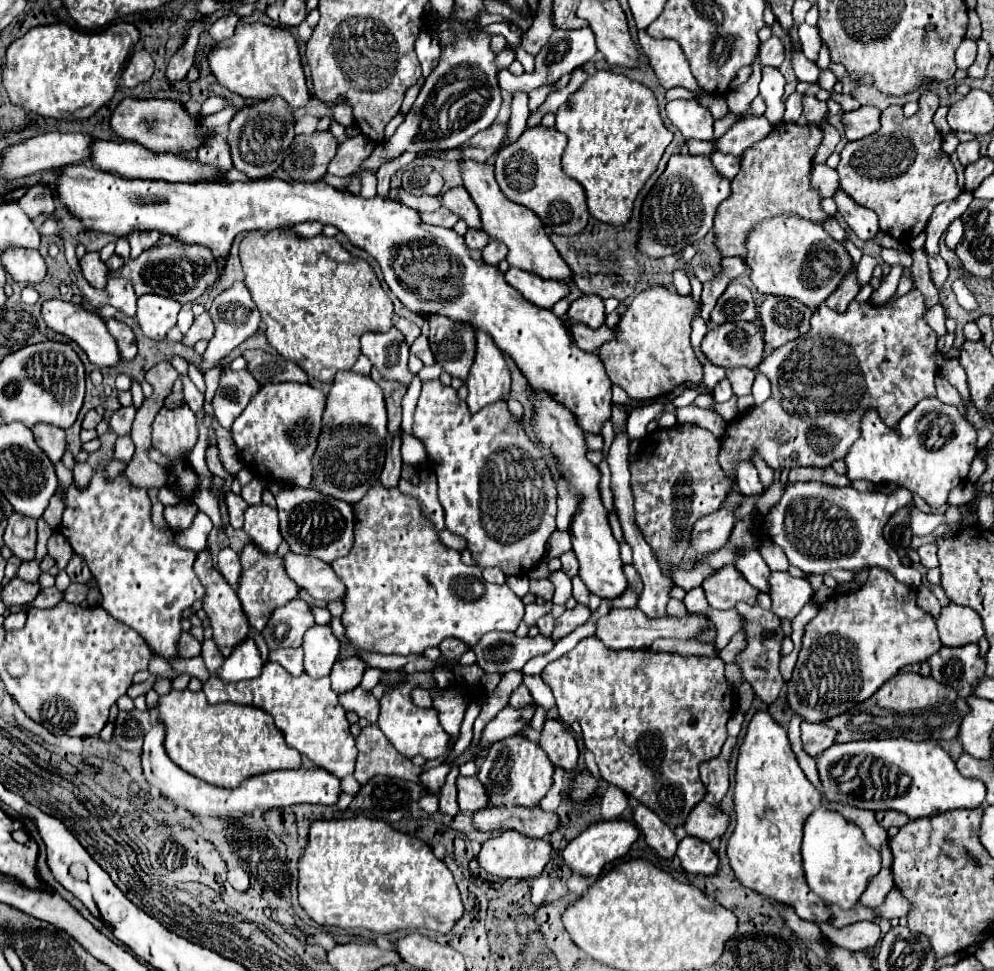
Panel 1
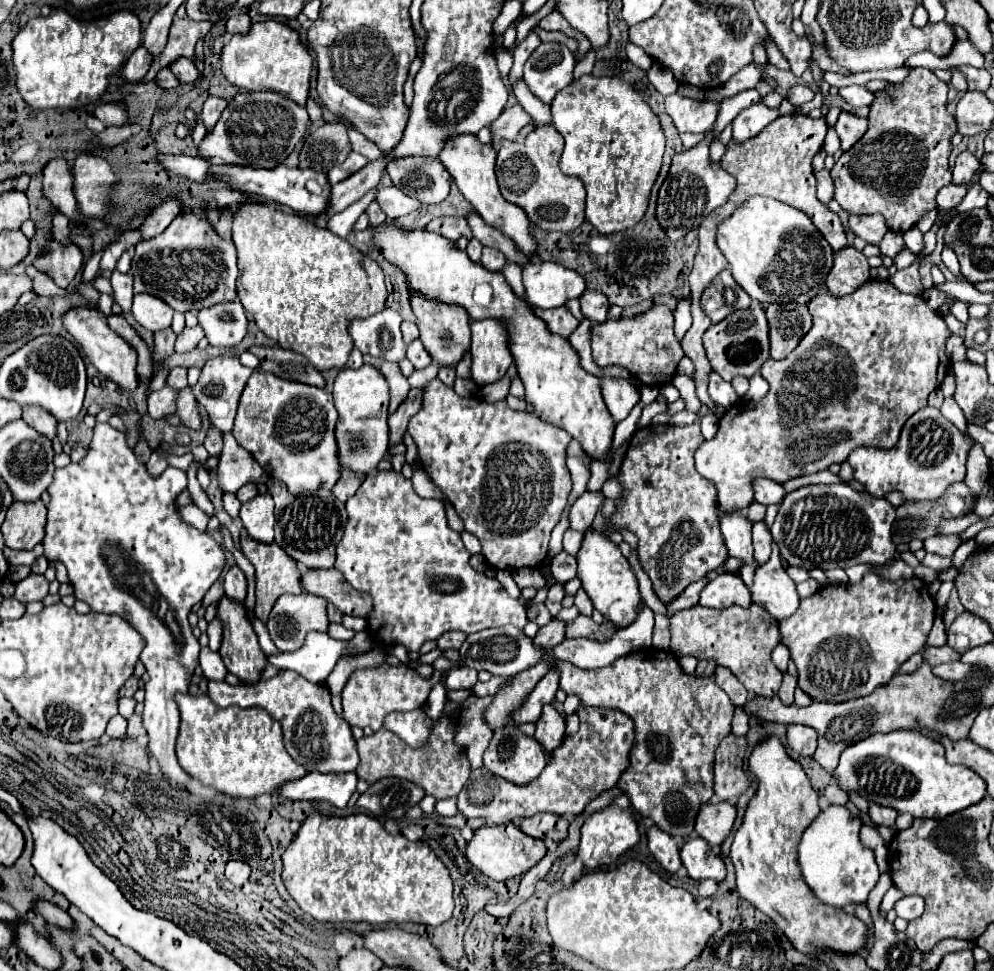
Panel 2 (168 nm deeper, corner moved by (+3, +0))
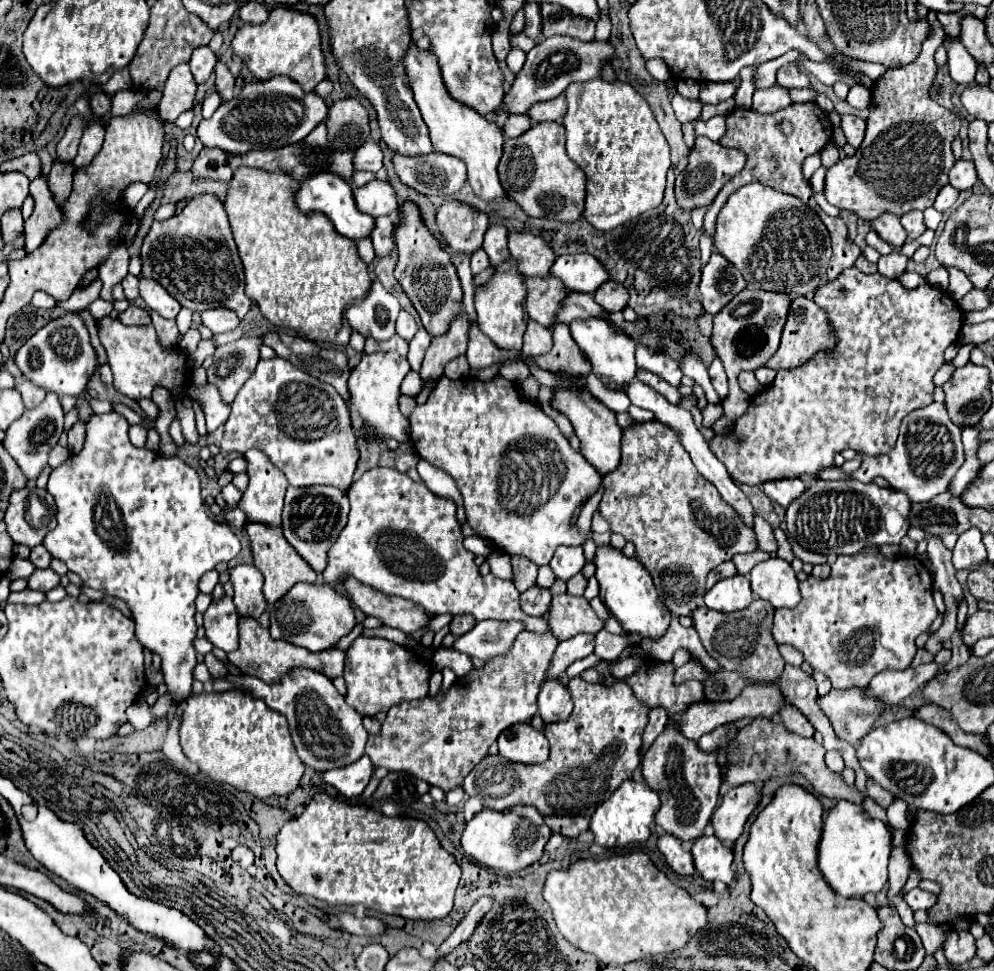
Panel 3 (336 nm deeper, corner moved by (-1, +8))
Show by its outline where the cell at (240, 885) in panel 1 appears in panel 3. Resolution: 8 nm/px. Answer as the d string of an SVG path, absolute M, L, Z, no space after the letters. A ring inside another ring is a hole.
M238 845L234 851L232 851L232 859L240 865L240 867L248 867L248 865L252 865L254 863L254 853L248 849L248 847L244 847L244 845Z

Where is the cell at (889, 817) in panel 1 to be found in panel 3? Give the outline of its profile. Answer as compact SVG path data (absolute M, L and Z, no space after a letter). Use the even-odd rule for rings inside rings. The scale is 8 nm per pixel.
M868 779L868 795L870 795L880 807L884 807L884 809L888 809L888 807L892 805L892 801L894 801L894 797L892 797L888 791L884 791L880 785L872 783L870 779Z

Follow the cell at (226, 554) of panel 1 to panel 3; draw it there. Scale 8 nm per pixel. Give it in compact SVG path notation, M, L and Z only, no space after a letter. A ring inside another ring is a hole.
M236 565L230 569L230 583L234 587L234 605L240 615L260 619L266 611L262 595L262 575L254 565Z

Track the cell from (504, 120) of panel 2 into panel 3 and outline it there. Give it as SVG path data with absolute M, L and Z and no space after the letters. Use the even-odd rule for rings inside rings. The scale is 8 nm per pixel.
M564 95L552 99L552 101L544 101L544 103L536 103L528 109L528 115L532 119L532 123L542 123L542 121L560 121L564 117Z

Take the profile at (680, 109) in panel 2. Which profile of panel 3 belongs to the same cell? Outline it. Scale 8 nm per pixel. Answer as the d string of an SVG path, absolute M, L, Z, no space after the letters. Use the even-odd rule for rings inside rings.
M674 95L672 97L672 109L676 113L676 119L680 123L690 123L690 121L696 121L702 113L702 103L698 99L686 99L682 95Z

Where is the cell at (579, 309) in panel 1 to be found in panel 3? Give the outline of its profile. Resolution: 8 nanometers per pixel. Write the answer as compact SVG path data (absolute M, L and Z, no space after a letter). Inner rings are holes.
M606 281L606 283L602 283L600 289L596 289L594 299L596 299L596 303L598 303L604 311L616 313L616 311L622 311L622 309L626 307L628 293L626 293L626 289L624 289L620 283Z

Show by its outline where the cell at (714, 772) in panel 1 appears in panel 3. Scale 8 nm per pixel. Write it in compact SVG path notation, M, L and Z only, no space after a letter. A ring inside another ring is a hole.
M752 719L740 733L726 745L728 751L728 763L724 773L724 783L728 787L738 787L744 783L760 785L768 781L770 777L780 777L790 771L804 773L804 777L812 783L812 787L830 799L848 799L854 803L862 803L862 793L858 789L850 789L844 785L840 773L832 773L824 763L824 747L816 743L814 739L804 739L798 735L792 735L786 731L786 727L780 723L780 719Z

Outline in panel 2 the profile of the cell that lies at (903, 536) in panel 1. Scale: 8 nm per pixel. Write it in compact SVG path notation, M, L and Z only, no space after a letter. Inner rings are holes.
M954 483L940 495L940 499L926 503L902 503L898 507L896 523L892 527L894 543L910 543L912 539L928 539L938 535L940 519L964 517L976 499L972 499L972 491L964 483Z

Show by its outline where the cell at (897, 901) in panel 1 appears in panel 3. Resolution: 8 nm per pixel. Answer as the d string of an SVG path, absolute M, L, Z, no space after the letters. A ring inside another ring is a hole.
M912 889L904 895L904 901L912 907L912 911L918 911L918 909L928 909L932 907L932 903L936 903L936 895L934 893L928 893L928 891L922 891L922 889Z

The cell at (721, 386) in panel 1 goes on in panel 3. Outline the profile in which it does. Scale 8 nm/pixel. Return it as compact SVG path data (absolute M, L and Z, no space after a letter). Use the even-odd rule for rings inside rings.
M718 357L710 363L708 373L710 373L710 381L712 381L718 397L724 399L728 395L728 381L726 381L726 371L724 371L724 367L722 367L722 363L720 363Z

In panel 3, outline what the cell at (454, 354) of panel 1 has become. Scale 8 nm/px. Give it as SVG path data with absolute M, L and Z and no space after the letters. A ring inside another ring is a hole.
M406 203L404 211L400 213L400 225L394 231L394 241L398 247L398 265L394 269L394 277L400 281L414 309L420 313L424 329L432 337L446 335L450 323L462 313L462 285L450 255L428 233L420 219L418 207L412 203Z

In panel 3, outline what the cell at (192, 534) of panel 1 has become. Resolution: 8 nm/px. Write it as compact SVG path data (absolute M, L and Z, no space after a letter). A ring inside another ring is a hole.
M234 509L234 511L230 511L230 513L222 513L222 517L224 517L224 521L226 521L228 525L238 527L238 529L246 523L246 519L244 519L244 511L240 511L240 509Z

